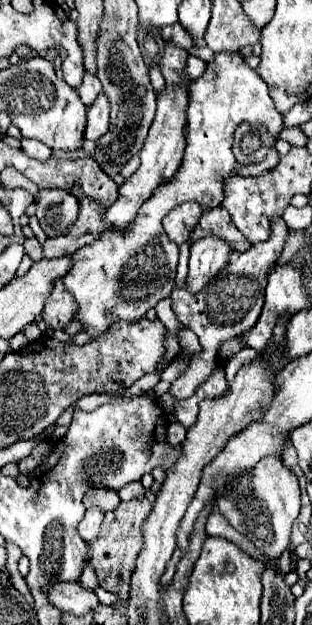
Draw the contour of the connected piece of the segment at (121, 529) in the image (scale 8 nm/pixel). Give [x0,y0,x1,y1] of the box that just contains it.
[89,499,151,601]

